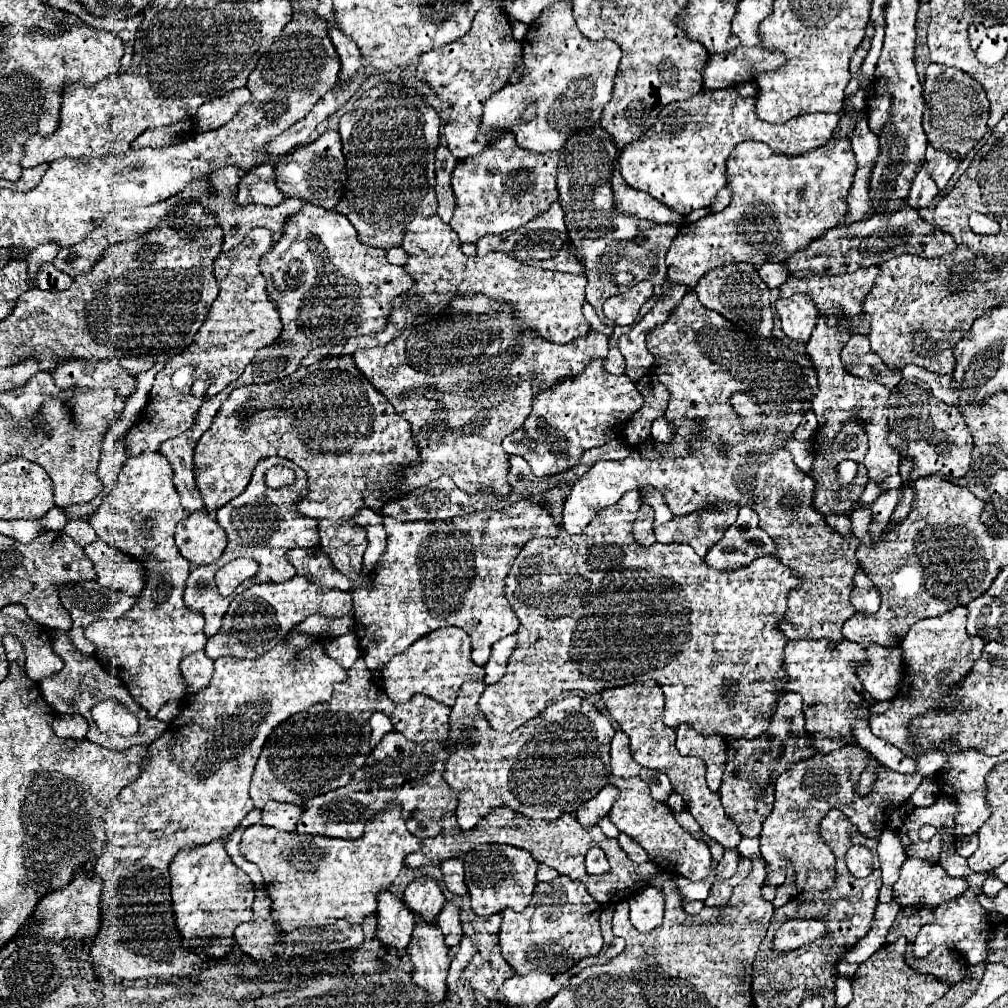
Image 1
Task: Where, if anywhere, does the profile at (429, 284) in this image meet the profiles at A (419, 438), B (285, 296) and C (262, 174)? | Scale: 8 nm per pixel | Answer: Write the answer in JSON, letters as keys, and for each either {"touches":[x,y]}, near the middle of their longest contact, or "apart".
{"A":{"touches":[514,317]},"B":{"touches":[397,297]},"C":"apart"}

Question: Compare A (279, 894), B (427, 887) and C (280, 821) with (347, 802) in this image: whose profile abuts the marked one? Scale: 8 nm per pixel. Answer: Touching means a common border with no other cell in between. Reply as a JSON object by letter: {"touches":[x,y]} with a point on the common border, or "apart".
{"A":{"touches":[365,823]},"B":"apart","C":{"touches":[298,818]}}

